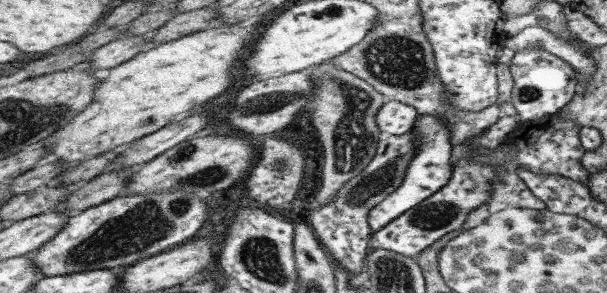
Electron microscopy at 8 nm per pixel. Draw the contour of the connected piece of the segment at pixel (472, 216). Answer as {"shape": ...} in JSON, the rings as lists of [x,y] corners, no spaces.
{"shape":[[[502,169],[499,172],[499,179],[491,186],[489,199],[484,204],[478,205],[478,208],[471,210],[472,212],[468,214],[461,230],[474,228],[474,226],[486,221],[486,218],[490,218],[492,214],[496,214],[496,212],[500,212],[505,208],[542,210],[547,206],[545,202],[532,194],[532,191],[516,172]]]}

